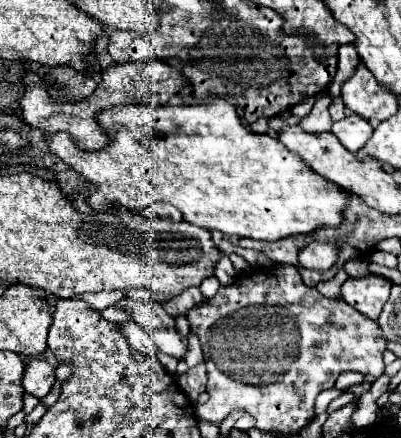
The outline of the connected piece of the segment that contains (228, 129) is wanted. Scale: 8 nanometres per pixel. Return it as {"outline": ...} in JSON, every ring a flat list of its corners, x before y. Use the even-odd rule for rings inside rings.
{"outline":[[214,98,214,102,200,106,116,106,112,110,100,112,98,122,106,132,112,134,112,144,104,150,82,152,66,132,48,136,50,150,78,174,94,182,96,190,88,196,88,204,96,212,106,212,112,204,120,204,122,208,134,212,154,202,168,202,176,206,184,220,194,226,266,242,298,234,308,236,318,228,338,228,344,218,348,194,340,190,338,184,324,180,324,176,318,172,312,172,312,168,304,164,300,156,288,152,276,138,250,132,242,124,228,98],[152,130,162,130,166,136,158,142,152,142]]}

